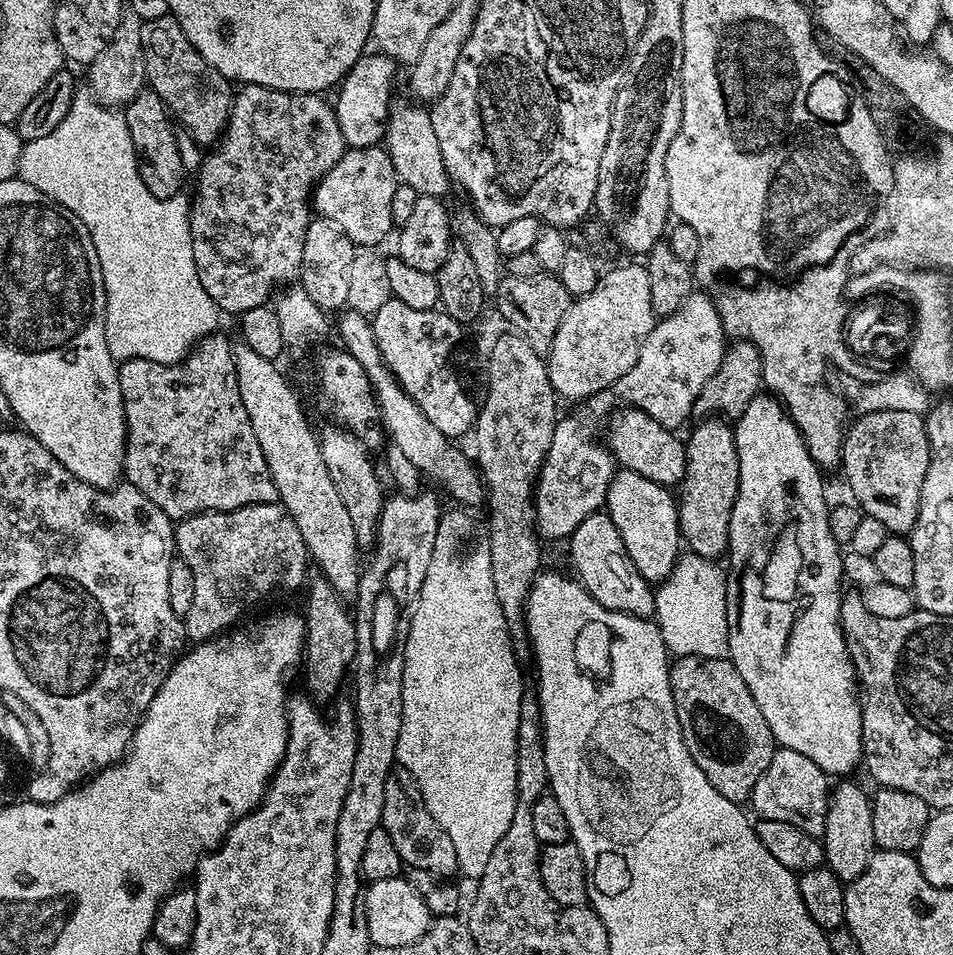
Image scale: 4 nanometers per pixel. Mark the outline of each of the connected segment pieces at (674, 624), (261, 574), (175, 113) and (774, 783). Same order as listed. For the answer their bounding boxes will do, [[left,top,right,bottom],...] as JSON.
[[654,551,728,660],[174,502,310,642],[142,14,234,145],[750,747,830,838]]

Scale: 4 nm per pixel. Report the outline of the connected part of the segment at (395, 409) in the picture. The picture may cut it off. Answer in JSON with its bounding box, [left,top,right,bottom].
[339,310,486,506]

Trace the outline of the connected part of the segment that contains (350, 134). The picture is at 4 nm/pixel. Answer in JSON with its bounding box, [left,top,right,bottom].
[334,54,398,148]

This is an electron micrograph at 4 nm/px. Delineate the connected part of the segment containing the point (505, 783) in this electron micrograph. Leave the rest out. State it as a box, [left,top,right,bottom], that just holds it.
[396,511,526,878]

